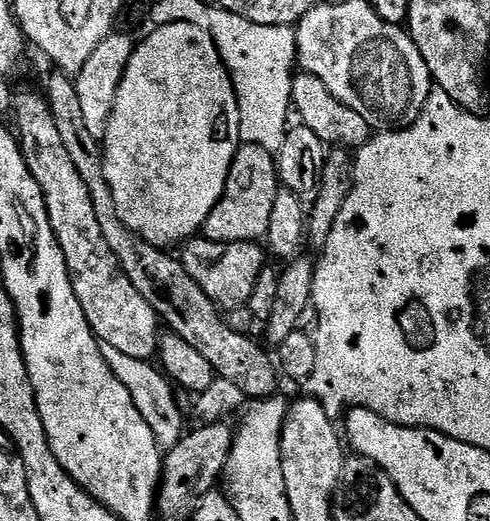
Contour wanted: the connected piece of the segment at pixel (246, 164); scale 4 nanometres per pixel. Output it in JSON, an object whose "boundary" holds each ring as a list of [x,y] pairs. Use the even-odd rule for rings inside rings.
{"boundary":[[[241,144],[228,175],[228,183],[220,203],[208,215],[204,226],[207,241],[220,241],[227,245],[237,241],[265,238],[269,231],[273,203],[280,188],[275,154],[264,147]],[[260,237],[260,238],[258,238]]]}

